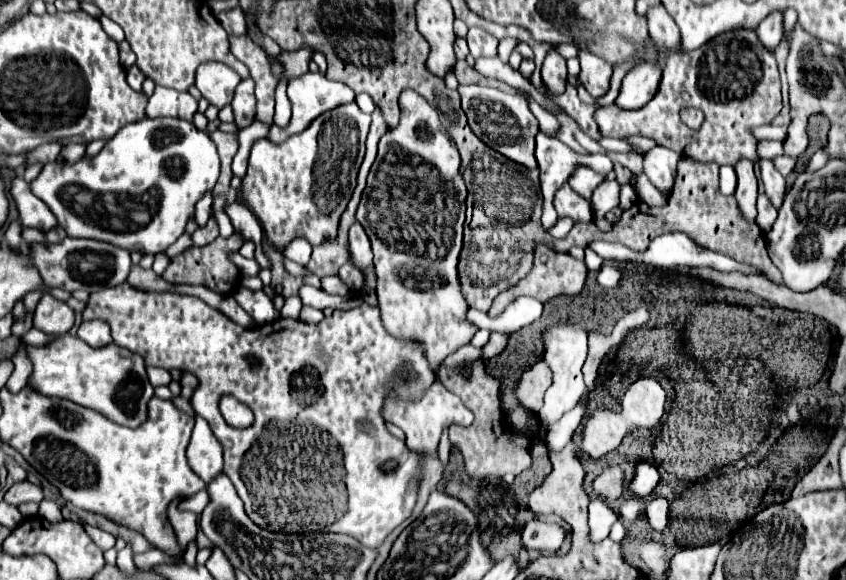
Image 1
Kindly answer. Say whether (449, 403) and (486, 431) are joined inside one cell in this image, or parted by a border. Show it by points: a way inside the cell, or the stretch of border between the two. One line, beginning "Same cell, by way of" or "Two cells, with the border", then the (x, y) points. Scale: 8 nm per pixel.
Two cells, with the border (449, 428), (454, 424), (470, 427), (474, 423), (474, 413), (468, 407), (465, 407), (465, 404), (458, 395), (453, 393)

